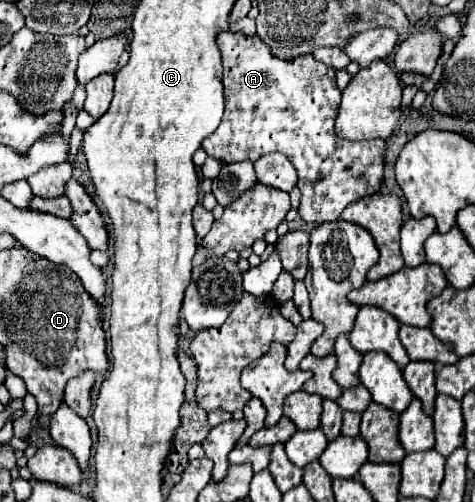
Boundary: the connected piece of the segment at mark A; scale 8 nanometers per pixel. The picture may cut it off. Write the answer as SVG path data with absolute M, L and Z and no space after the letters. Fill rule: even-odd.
M222 32L218 34L218 46L220 46L220 52L222 52L222 64L224 64L224 94L226 94L226 112L224 112L224 118L220 122L220 126L216 128L216 132L212 132L204 142L202 142L202 148L208 152L208 156L212 158L218 158L220 162L242 162L242 160L250 160L250 162L256 162L260 156L264 154L270 154L270 152L280 152L284 156L288 156L288 160L294 164L296 172L298 172L298 188L302 192L302 198L300 198L300 206L298 206L298 212L302 216L304 222L312 222L312 224L324 224L324 222L332 222L332 220L338 220L342 210L350 204L350 202L356 202L358 198L366 196L366 194L372 194L372 192L380 192L382 188L382 178L384 178L384 154L386 154L386 142L350 142L350 140L344 140L340 136L336 136L334 132L334 120L336 120L336 114L338 114L338 106L340 106L340 98L342 98L342 92L340 88L336 86L336 70L334 68L328 68L324 66L322 62L316 62L310 54L306 56L298 56L294 60L280 60L276 56L272 56L270 52L270 46L266 46L258 36L246 36L242 32Z

